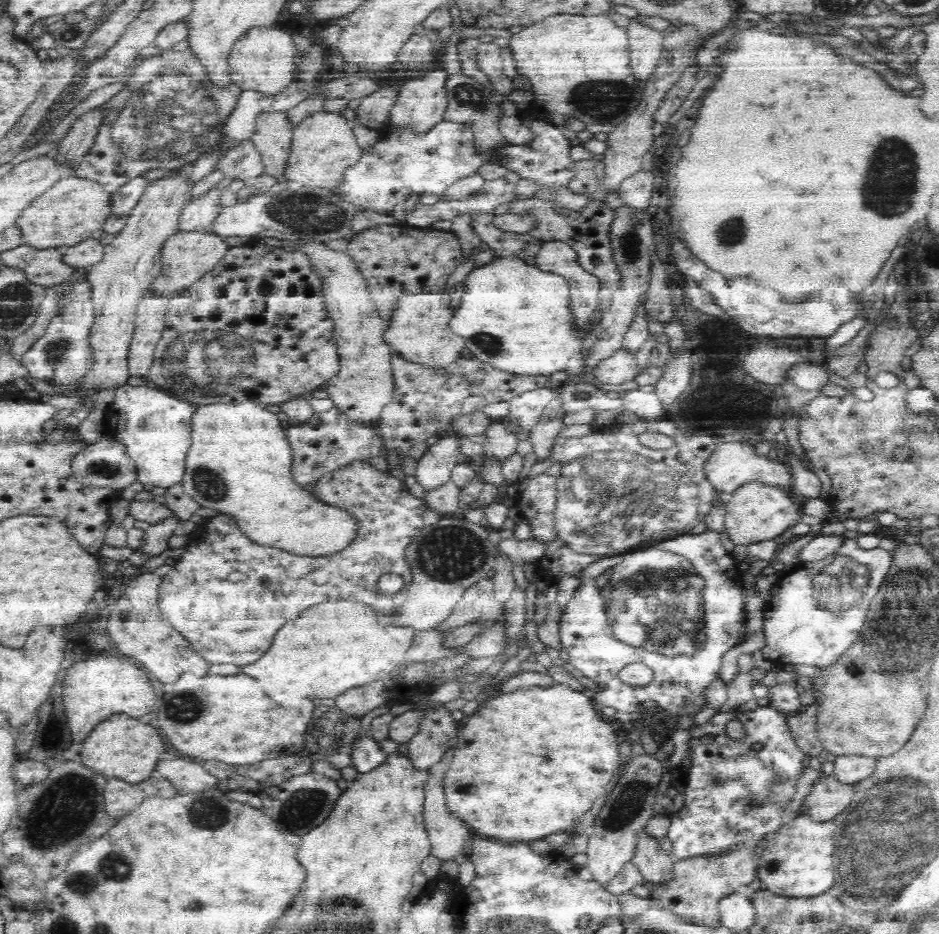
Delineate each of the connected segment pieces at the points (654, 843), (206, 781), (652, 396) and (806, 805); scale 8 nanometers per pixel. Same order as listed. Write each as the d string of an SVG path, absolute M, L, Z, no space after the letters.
M642 834L637 849L638 852L634 854L632 861L638 865L646 881L658 886L666 885L673 880L675 859L660 847L657 839Z
M162 758L156 762L155 770L162 776L170 778L178 792L208 790L218 784L218 778L214 774L210 774L200 762L188 758L174 758L174 760Z
M654 385L639 386L619 396L621 409L630 410L645 420L662 418L662 404L654 391Z
M833 774L822 775L803 800L803 813L812 820L826 822L841 814L853 799L853 785L842 784Z

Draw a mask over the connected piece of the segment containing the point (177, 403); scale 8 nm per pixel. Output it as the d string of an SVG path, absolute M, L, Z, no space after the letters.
M152 384L120 386L107 404L108 437L124 445L137 472L137 482L170 487L181 482L184 457L191 443L191 418L195 405Z

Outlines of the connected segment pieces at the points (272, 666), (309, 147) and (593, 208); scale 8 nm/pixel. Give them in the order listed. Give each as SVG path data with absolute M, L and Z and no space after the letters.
M336 598L308 606L298 618L288 620L268 652L260 660L246 664L242 672L252 676L258 688L282 706L292 696L334 698L354 686L391 676L414 644L417 631L412 625L386 622L386 616L378 614L372 605Z
M324 109L304 117L304 120L294 127L289 155L281 170L282 178L308 187L334 190L335 184L340 180L341 172L348 165L353 165L361 155L361 148L356 143L352 125L353 123L340 113Z
M598 194L588 200L580 210L568 213L561 212L561 208L556 203L546 200L544 196L514 198L509 203L508 213L530 217L534 221L534 226L527 232L532 239L539 240L541 244L556 241L571 246L576 252L580 267L587 270L588 273L600 277L603 285L611 288L617 287L620 273L612 259L613 255L609 245L610 224L612 224L614 216L602 195Z

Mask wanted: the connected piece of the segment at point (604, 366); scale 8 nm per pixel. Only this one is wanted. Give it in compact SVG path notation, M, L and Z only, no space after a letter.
M624 349L617 350L612 356L599 360L592 368L596 380L608 384L621 384L635 378L636 358Z

